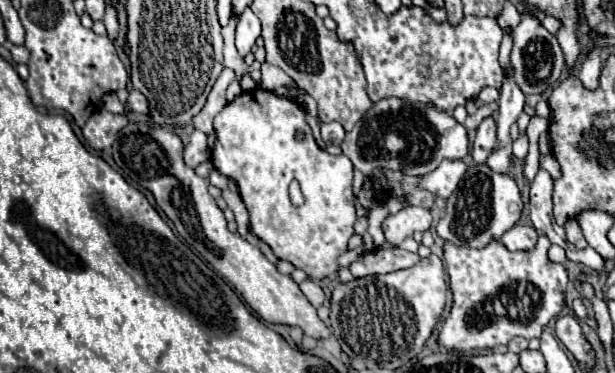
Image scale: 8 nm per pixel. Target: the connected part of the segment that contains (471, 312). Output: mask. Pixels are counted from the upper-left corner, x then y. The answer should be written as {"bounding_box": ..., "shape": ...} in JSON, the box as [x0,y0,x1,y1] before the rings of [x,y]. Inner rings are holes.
{"bounding_box":[438,235,568,353],"shape":[[[545,235],[539,236],[534,251],[514,251],[514,253],[504,249],[500,241],[492,241],[484,249],[468,249],[464,245],[446,242],[443,246],[444,263],[450,278],[449,288],[454,295],[454,305],[442,325],[438,345],[452,353],[468,353],[474,349],[494,349],[498,345],[508,345],[518,335],[524,339],[540,337],[550,319],[558,317],[566,307],[564,295],[568,285],[568,273],[564,265],[552,263],[546,257],[546,251],[550,246],[551,243]],[[506,287],[516,287],[518,293],[522,291],[522,295],[530,297],[532,319],[528,323],[512,321],[510,317],[484,317],[482,313],[478,313],[478,307],[482,307],[490,295],[496,295]]]}

